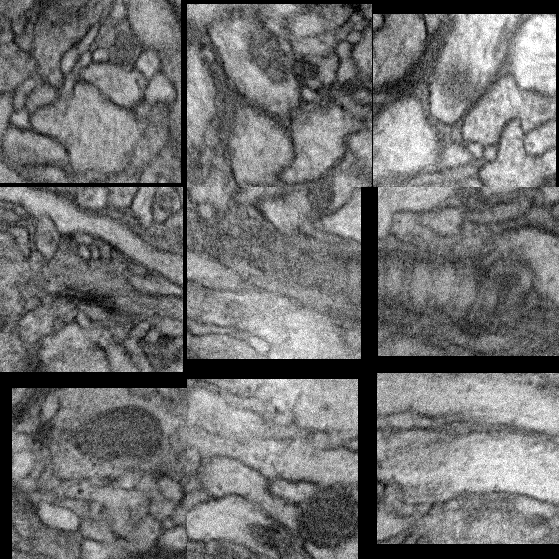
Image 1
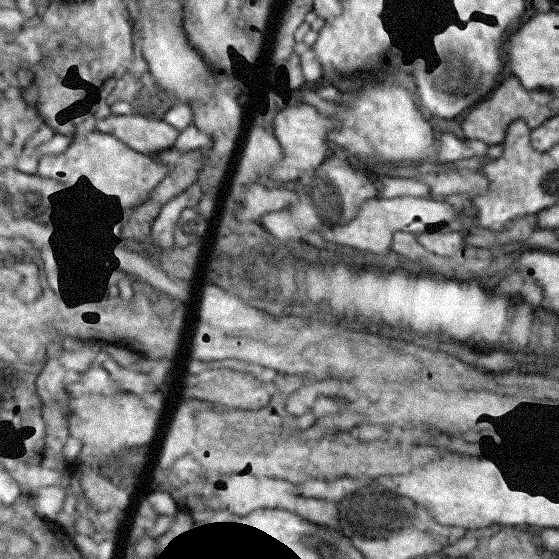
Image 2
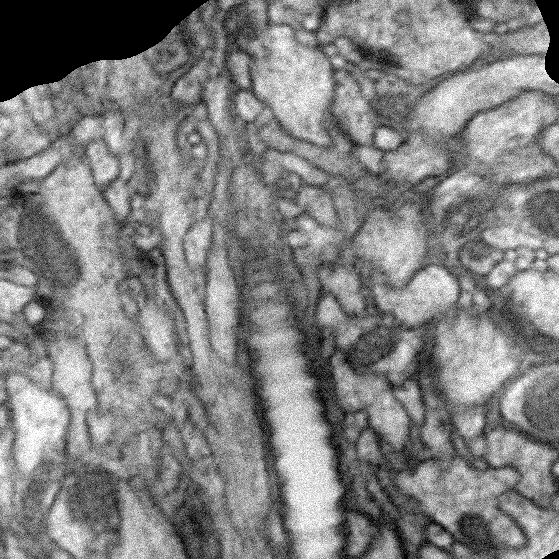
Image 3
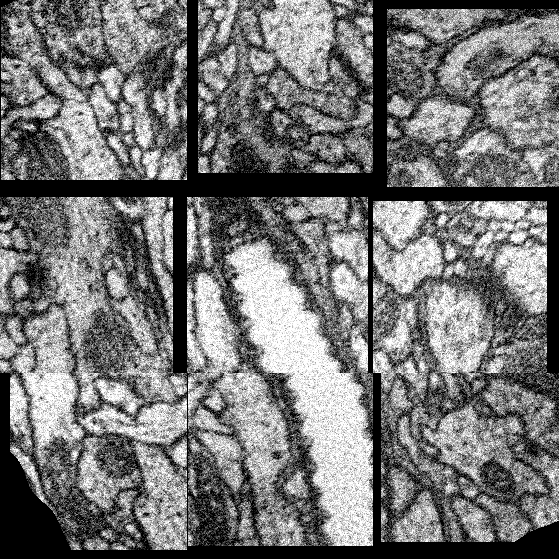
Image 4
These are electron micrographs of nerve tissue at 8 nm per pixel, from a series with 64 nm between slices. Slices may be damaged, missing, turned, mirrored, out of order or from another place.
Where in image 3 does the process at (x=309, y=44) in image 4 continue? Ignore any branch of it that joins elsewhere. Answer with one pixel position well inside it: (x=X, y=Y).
(x=297, y=84)

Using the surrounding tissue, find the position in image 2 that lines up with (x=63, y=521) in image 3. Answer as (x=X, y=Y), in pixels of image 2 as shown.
(x=383, y=547)

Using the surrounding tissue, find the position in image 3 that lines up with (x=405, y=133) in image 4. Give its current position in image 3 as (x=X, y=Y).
(x=391, y=167)

